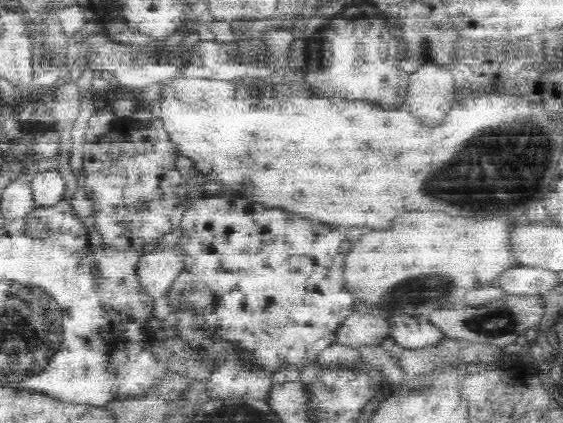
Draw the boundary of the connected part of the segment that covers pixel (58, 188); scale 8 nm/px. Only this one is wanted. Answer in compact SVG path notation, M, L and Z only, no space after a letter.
M36 168L32 180L32 191L37 208L59 203L63 199L65 186L70 181L65 170L50 168L42 172Z

